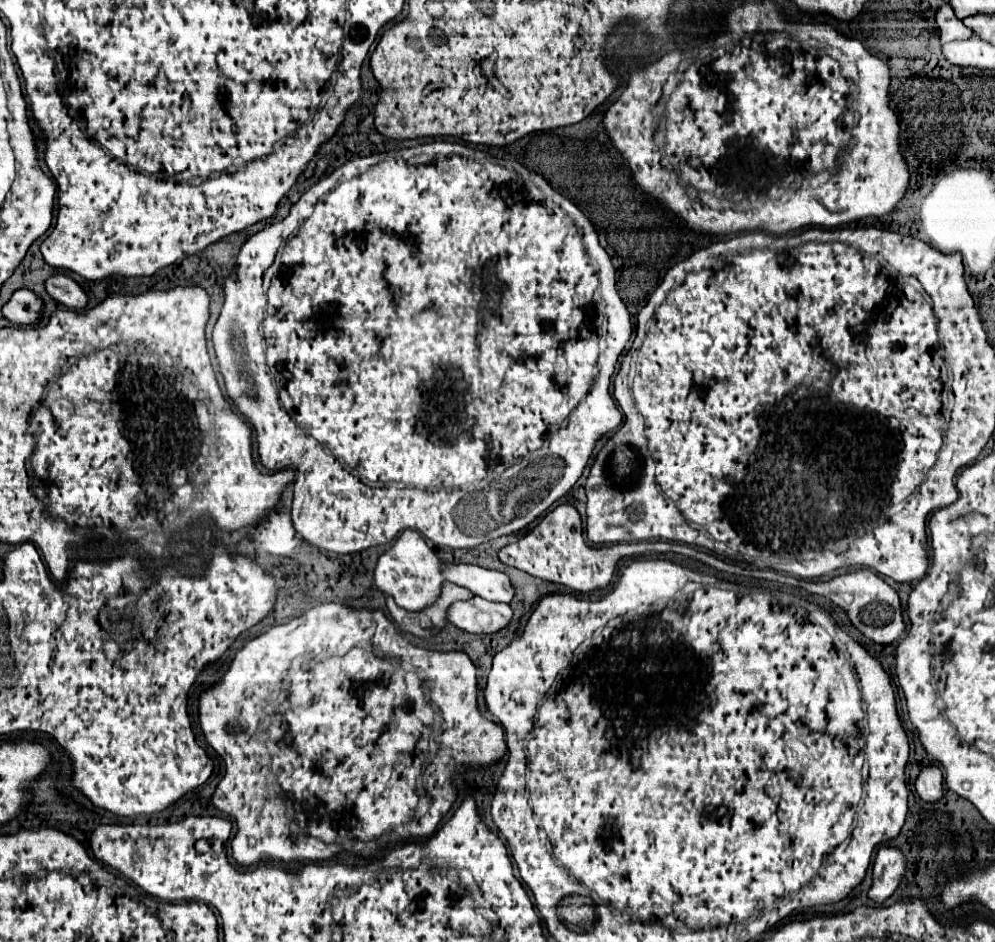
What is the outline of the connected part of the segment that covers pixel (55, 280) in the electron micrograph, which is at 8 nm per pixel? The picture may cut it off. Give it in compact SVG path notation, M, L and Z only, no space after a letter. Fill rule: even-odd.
M52 275L46 281L46 291L62 305L74 311L82 311L88 305L88 295L84 289L70 277L66 275Z

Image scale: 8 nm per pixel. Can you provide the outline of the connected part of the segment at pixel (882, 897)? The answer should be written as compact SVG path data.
M882 847L874 859L874 875L868 897L874 903L884 903L888 897L892 897L892 893L900 885L904 871L906 861L902 851L894 847Z

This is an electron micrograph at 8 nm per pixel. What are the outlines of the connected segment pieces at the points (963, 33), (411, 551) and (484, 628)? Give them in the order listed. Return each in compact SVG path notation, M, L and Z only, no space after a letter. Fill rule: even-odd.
M942 5L936 13L936 25L938 25L938 37L942 43L950 43L956 39L968 39L972 37L972 29L968 29L954 13L950 5Z
M402 531L398 535L396 543L378 559L378 565L374 569L374 585L384 593L394 597L396 605L410 611L418 613L430 605L436 603L440 597L442 585L444 585L444 575L442 575L444 561L426 545L426 541L420 537L416 531Z
M482 597L454 603L448 621L458 629L474 635L490 635L502 631L512 621L512 609L506 603L490 603Z

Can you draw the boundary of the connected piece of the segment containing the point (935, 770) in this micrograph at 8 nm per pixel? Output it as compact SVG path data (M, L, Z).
M924 767L916 779L916 791L920 795L922 801L926 803L936 803L942 799L944 795L944 787L942 787L942 771L940 767Z

